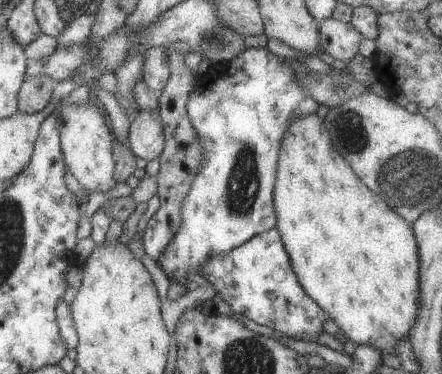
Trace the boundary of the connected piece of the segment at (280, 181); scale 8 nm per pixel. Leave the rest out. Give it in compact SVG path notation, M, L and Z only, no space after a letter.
M316 113L296 118L289 125L288 133L281 143L273 200L278 218L275 228L280 232L282 243L288 252L294 273L297 275L304 293L310 296L314 303L328 314L330 319L334 320L340 331L344 332L344 335L354 342L355 346L369 345L380 353L390 353L402 339L409 336L411 329L416 325L417 312L421 308L419 305L421 293L418 244L411 224L406 222L402 216L398 216L396 212L392 212L386 206L386 202L382 198L378 198L372 190L368 190L360 182L360 178L352 172L348 162L334 149L329 133L324 129L323 120Z

